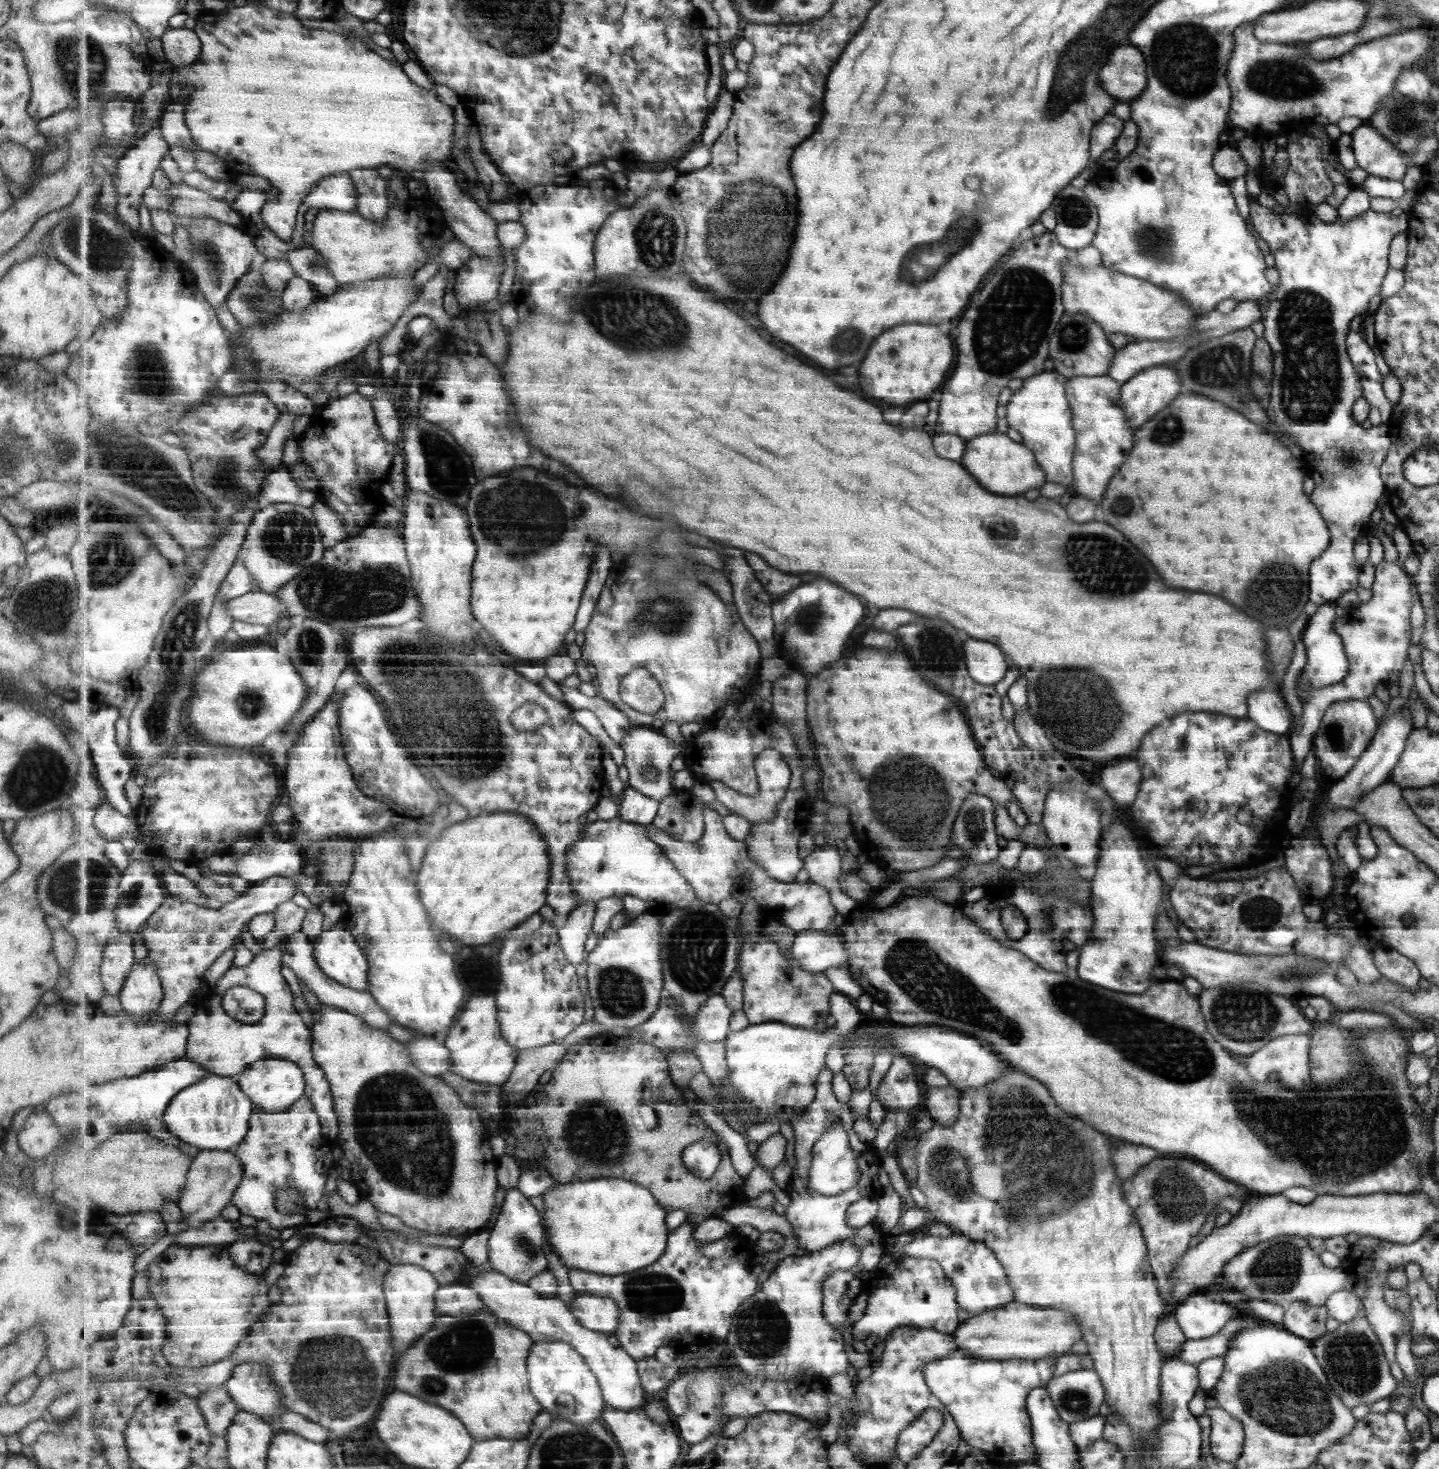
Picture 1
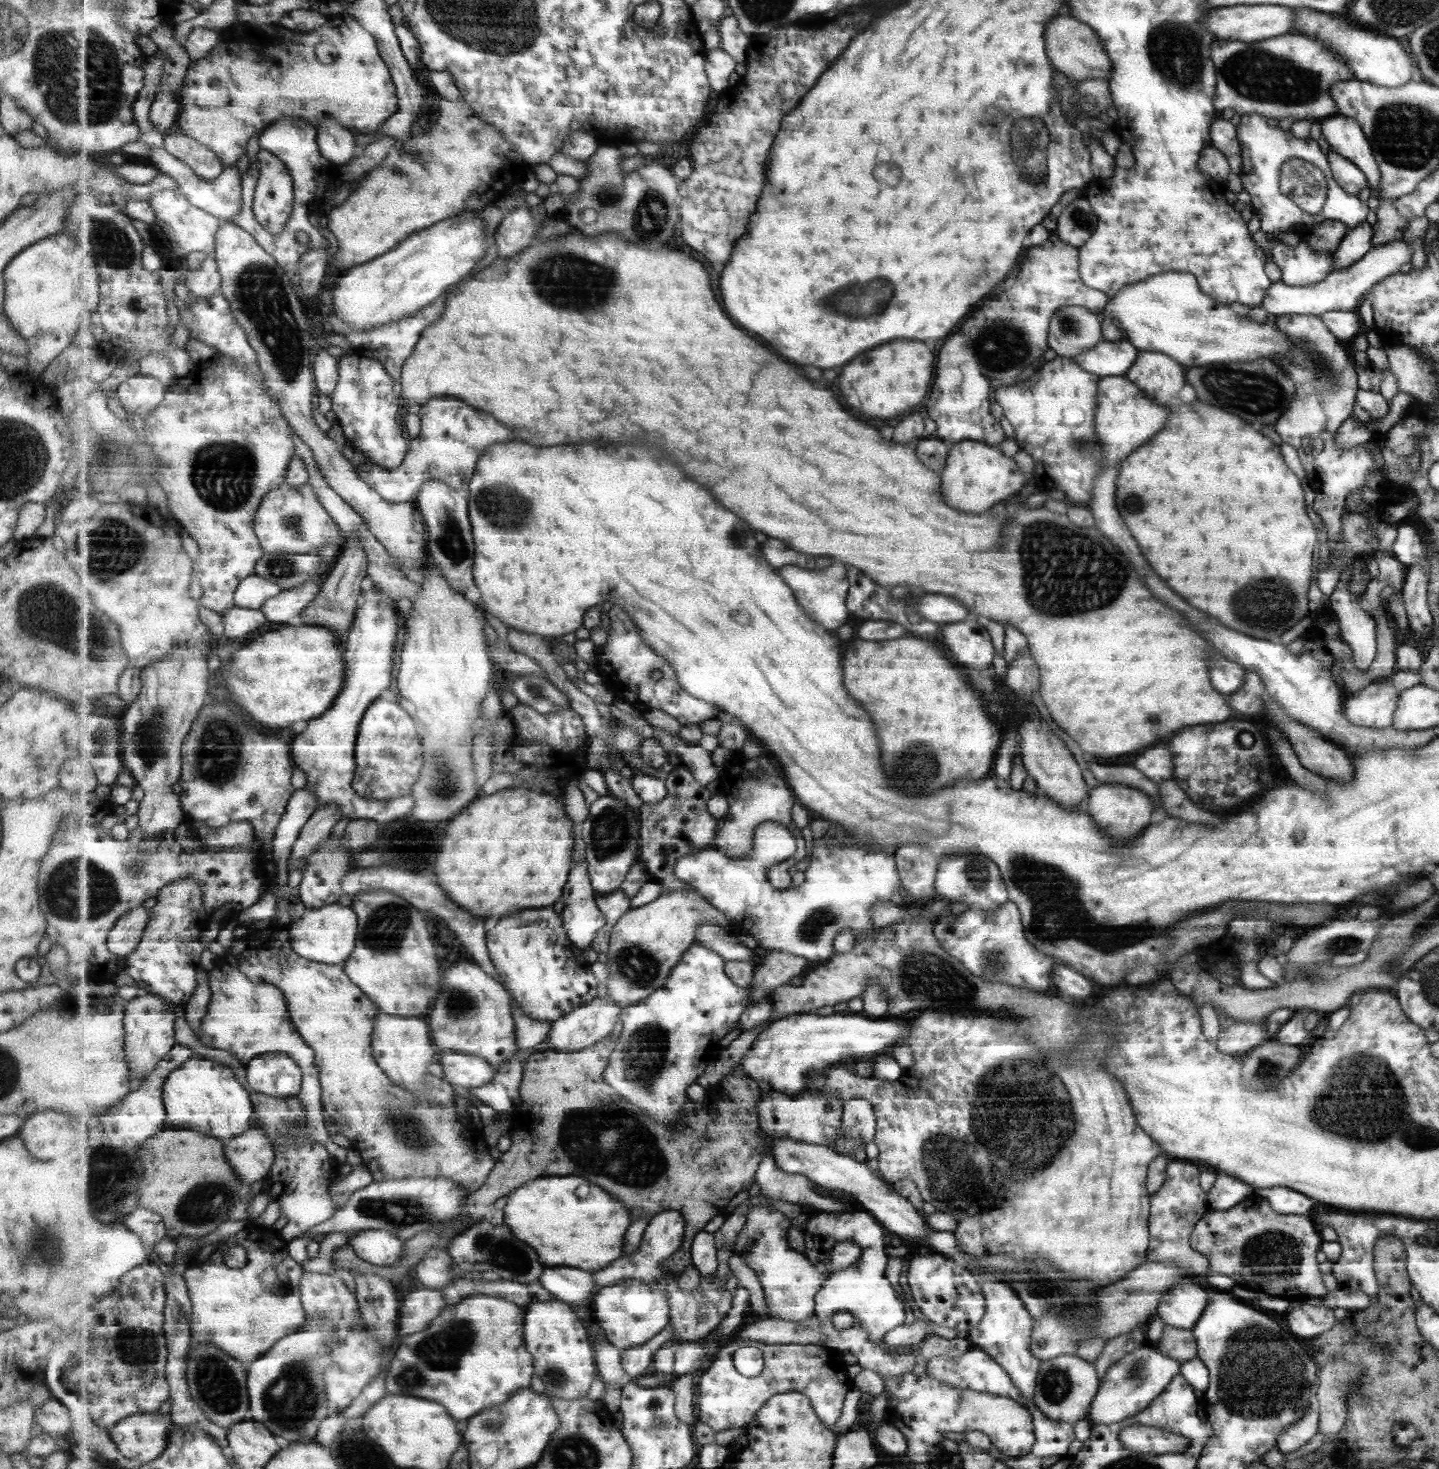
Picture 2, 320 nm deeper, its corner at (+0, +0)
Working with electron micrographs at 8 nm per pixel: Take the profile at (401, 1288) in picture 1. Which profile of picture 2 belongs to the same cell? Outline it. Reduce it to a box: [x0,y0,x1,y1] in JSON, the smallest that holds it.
[348,1230,405,1266]

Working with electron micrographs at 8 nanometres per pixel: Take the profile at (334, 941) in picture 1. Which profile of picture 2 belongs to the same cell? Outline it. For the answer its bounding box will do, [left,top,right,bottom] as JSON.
[289,903,358,965]

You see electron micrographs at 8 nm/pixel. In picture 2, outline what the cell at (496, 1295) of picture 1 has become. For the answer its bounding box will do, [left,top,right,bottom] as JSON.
[416,1249,457,1290]

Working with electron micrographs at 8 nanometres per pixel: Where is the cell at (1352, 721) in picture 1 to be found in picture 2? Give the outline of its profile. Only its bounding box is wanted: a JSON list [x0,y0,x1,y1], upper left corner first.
[1343,678,1399,728]

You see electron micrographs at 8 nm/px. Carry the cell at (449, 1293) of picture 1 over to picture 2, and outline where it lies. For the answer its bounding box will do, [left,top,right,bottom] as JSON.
[398,1289,447,1337]

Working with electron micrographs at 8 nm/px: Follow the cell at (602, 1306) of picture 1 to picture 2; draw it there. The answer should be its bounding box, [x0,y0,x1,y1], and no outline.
[592,1278,671,1349]

